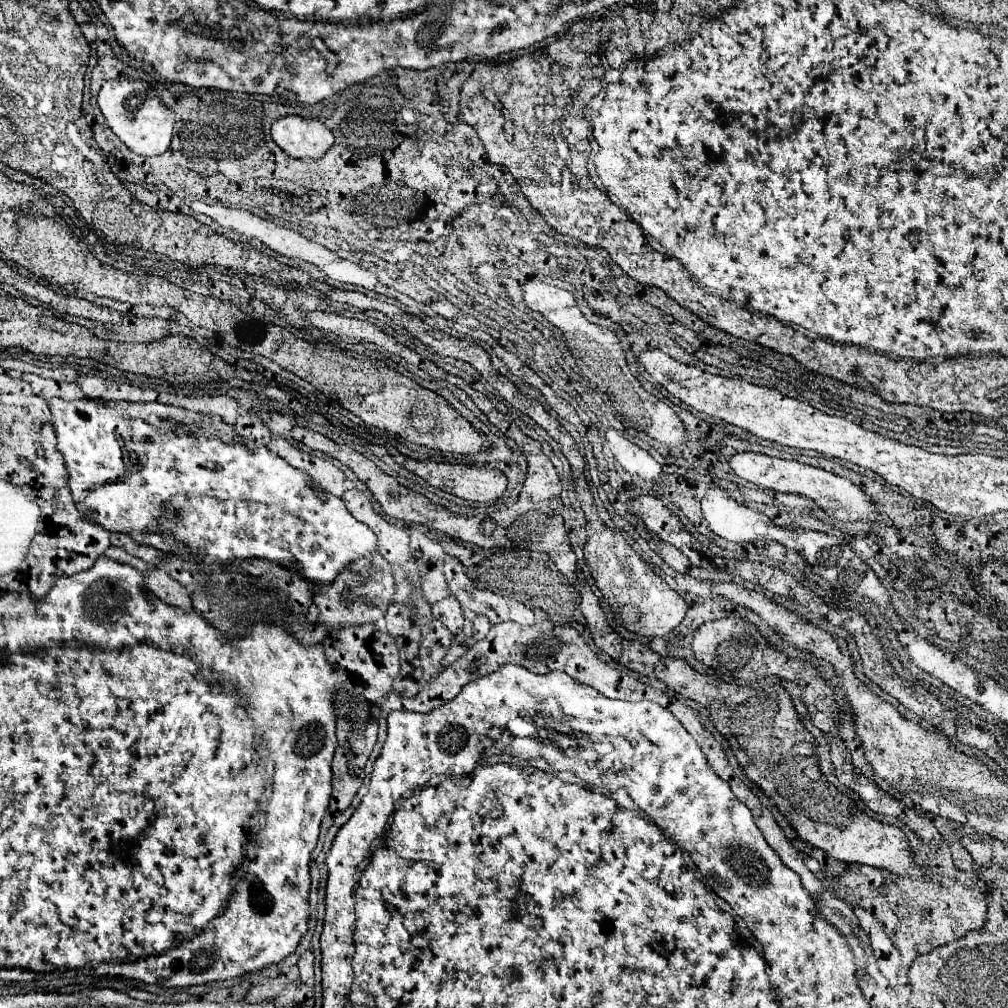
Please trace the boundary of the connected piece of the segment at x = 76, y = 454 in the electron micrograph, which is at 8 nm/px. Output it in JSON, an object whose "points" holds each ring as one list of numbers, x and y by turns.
{"points":[[53,397,47,401,49,409,51,409,51,417,53,417,53,427,55,427,55,435,57,435,57,449,65,459,65,469,67,469,67,483,73,495,73,501,79,509,79,513,91,521,91,523,99,523,103,529,111,531,111,533,125,533,129,535,133,541,141,543,141,545,149,545,155,547,163,553,173,553,177,557,193,557,197,559,203,569,211,569,213,565,225,565,229,561,237,561,237,559,267,559,267,561,275,561,277,565,301,573,303,569,303,577,307,581,321,581,323,585,331,585,335,581,335,577,347,567,351,565,351,561,357,561,359,557,377,551,377,537,373,533,371,527,367,527,365,523,357,521,357,533,355,537,345,537,345,539,333,539,329,535,335,535,337,529,327,529,323,525,321,513,323,513,323,501,319,501,319,493,315,493,315,487,309,483,307,473,287,465,287,461,279,459,275,453,271,453,267,447,261,447,257,451,251,451,247,445,243,445,239,441,239,437,233,433,233,425,223,423,219,417,203,417,199,413,175,407,175,405,165,405,165,403,129,403,129,401,99,401,99,399,77,399,74,401,65,401,59,397]]}

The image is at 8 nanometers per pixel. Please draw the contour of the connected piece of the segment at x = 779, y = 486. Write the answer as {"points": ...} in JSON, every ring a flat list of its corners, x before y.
{"points":[[739,453,739,477,755,483,761,489,807,495,823,511,827,511,833,519,839,519,839,521,857,521,857,519,861,519,859,511,875,511,873,503,865,497,865,493,859,487,853,487,853,483,849,483,847,479,827,473,823,469,815,469,811,465,797,463,797,461,775,459,775,457,763,455,763,453]]}

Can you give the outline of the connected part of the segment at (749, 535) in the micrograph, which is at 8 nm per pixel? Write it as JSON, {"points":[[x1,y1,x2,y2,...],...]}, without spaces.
{"points":[[711,487,705,497,701,499,701,507,703,507,703,515,705,515,705,521,709,523,709,529,727,539,727,541,733,541,733,543,739,543,739,541,779,541,787,547,791,547,791,529,785,529,785,527,779,527,773,523,773,519,769,519,765,513,761,511,755,511,755,509,749,509,745,507,743,503,737,503,729,491,721,489,721,487]]}

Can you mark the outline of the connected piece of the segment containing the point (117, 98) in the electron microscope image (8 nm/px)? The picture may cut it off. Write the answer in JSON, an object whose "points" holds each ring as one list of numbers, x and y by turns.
{"points":[[129,77,109,79,101,87,97,103,107,119,107,125,131,151,153,157,169,149,173,127,175,127,175,111,163,103,161,95,153,91,149,83,141,79,129,79]]}

